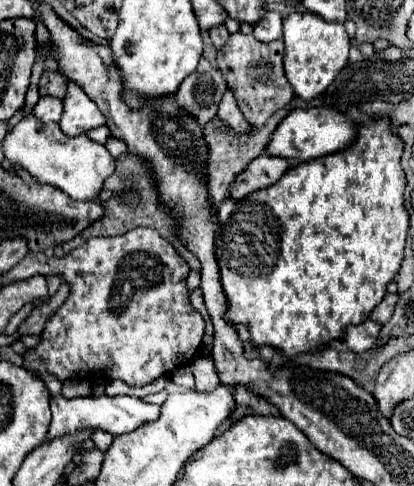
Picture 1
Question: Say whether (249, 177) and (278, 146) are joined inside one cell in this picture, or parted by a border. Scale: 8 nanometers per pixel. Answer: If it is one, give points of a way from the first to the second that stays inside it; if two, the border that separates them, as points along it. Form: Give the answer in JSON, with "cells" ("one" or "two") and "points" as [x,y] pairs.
{"cells":"two","points":[[267,154],[278,158],[285,158],[286,160],[291,161],[292,164]]}

